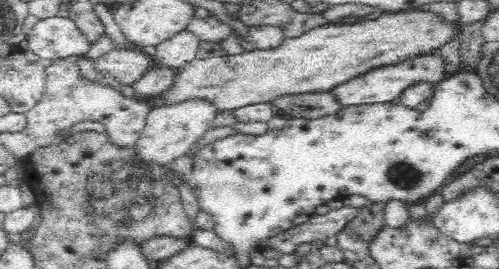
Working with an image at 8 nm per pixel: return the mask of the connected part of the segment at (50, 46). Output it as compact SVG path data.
M51 16L45 20L39 20L26 37L29 52L38 56L40 59L59 62L68 57L87 57L92 48L92 43L85 34L77 27L73 20L61 18L61 16Z

